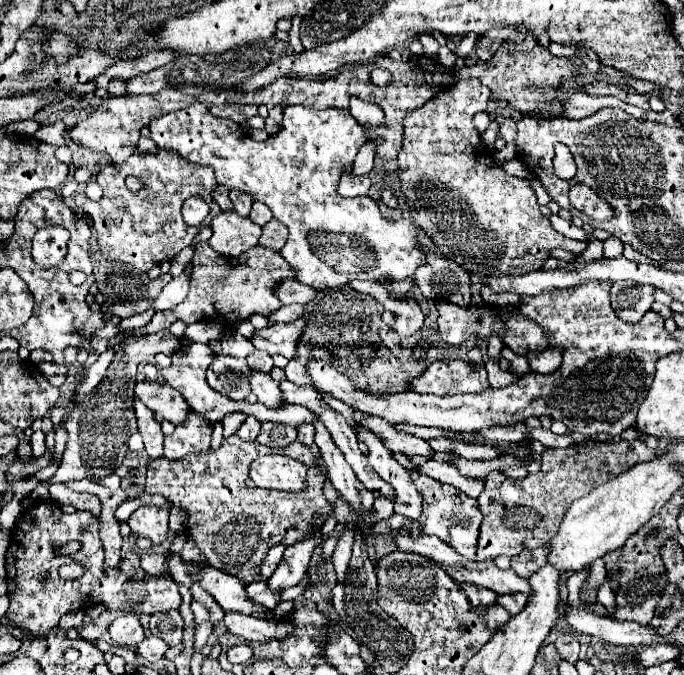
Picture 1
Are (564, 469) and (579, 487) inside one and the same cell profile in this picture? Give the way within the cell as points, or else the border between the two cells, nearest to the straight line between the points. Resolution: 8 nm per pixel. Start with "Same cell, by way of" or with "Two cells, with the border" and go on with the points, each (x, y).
Same cell, by way of (569, 480)

